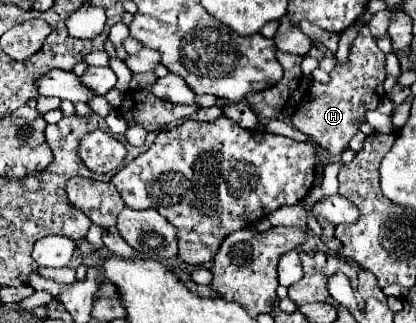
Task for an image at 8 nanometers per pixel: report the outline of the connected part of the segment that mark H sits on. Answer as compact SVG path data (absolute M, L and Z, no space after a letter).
M364 25L350 45L348 61L344 65L336 65L330 71L328 83L314 81L310 85L308 95L304 95L304 101L290 115L290 123L298 131L312 137L318 147L328 151L328 155L338 155L348 149L348 141L360 131L358 125L366 121L366 111L376 109L378 103L382 101L384 79L386 79L384 53L378 49L370 29Z

